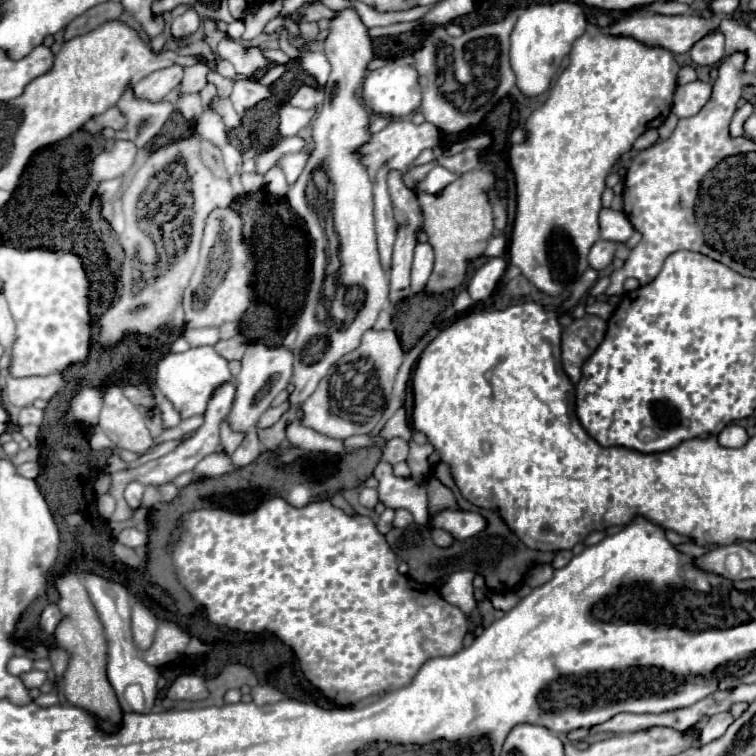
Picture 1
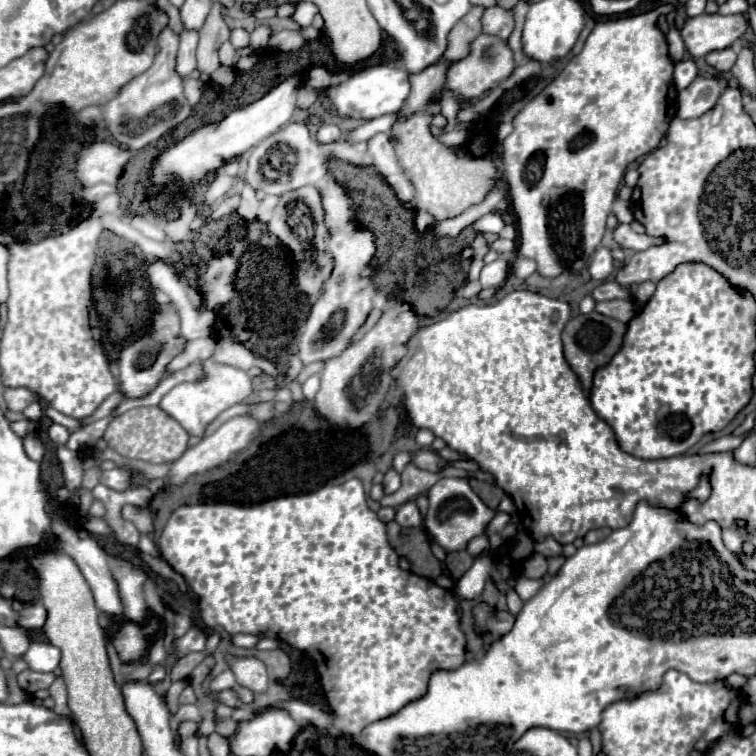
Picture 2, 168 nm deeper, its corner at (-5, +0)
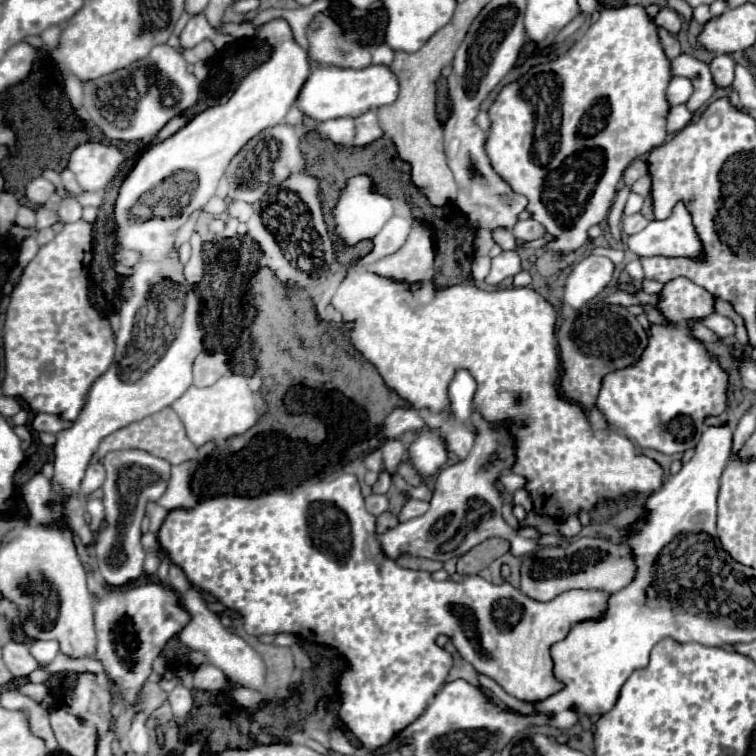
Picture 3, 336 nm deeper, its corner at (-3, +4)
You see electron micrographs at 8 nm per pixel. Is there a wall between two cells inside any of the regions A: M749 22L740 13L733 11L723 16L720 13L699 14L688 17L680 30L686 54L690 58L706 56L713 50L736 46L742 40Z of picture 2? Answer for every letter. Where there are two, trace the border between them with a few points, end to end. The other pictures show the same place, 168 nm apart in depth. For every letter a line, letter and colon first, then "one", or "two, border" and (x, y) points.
A: one

